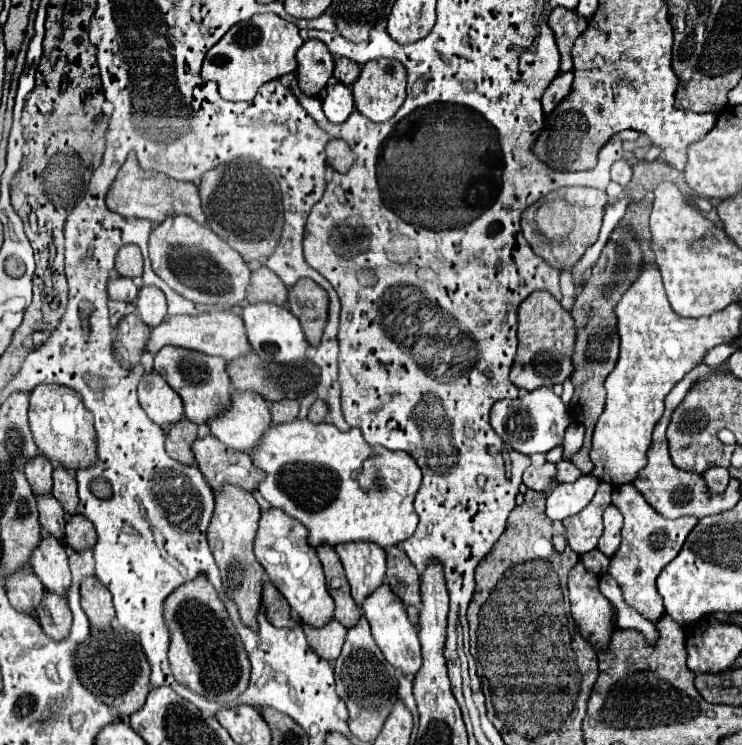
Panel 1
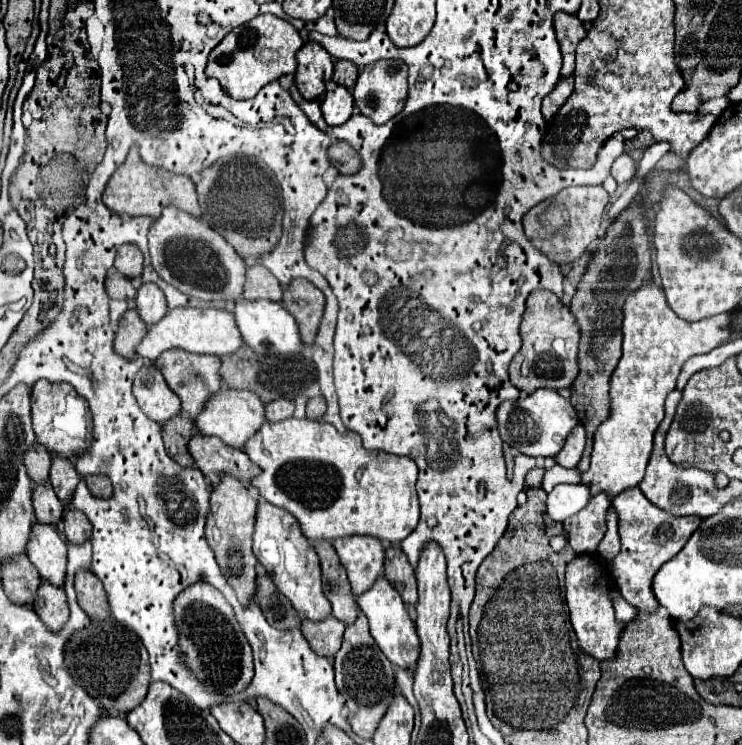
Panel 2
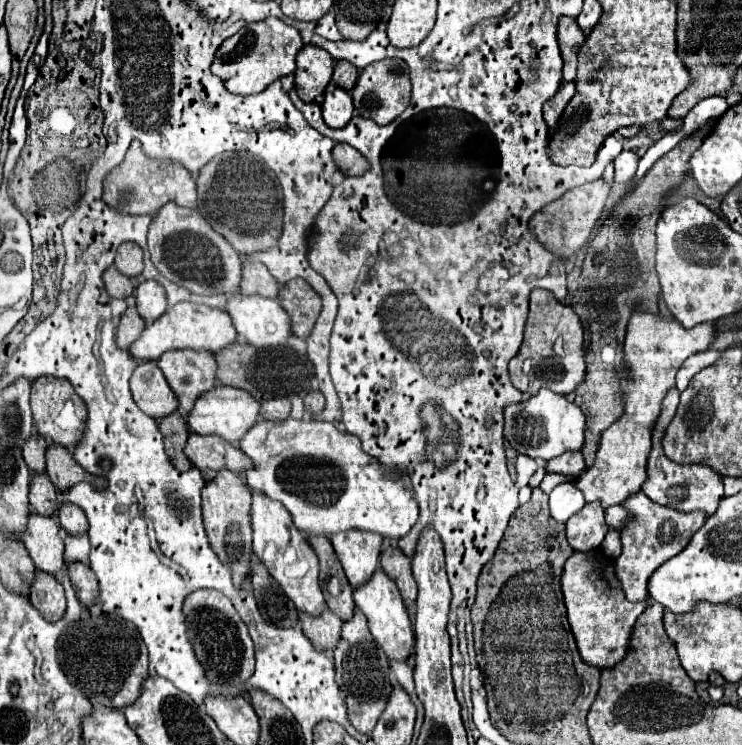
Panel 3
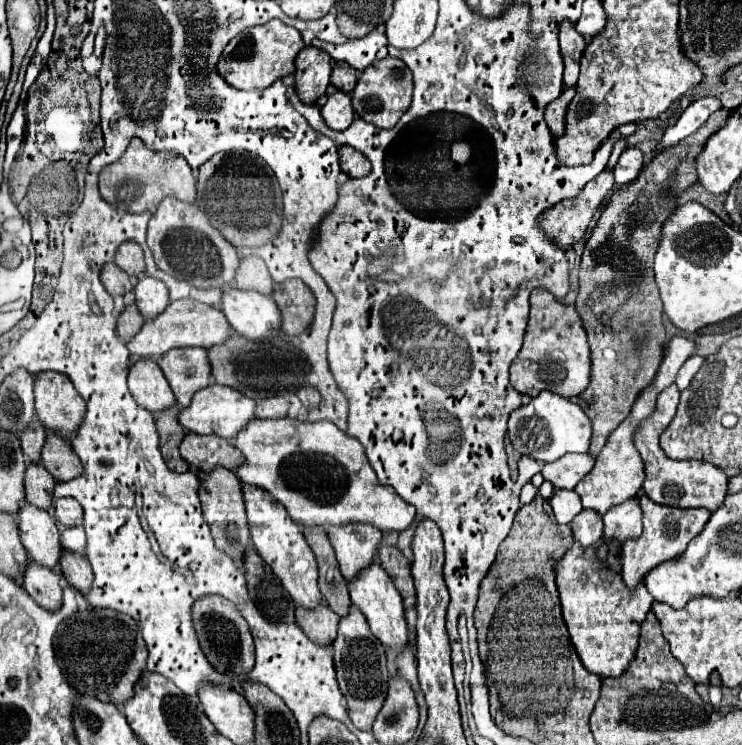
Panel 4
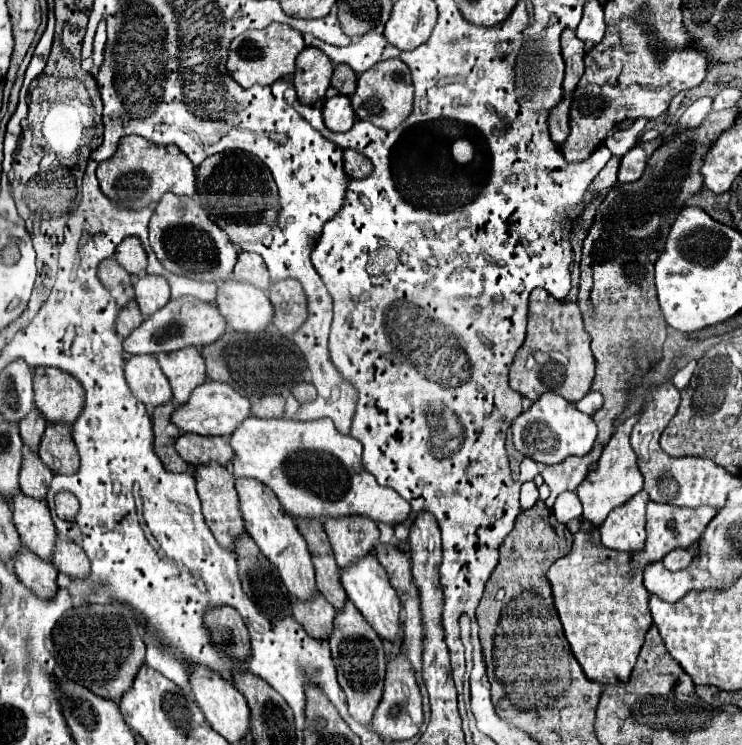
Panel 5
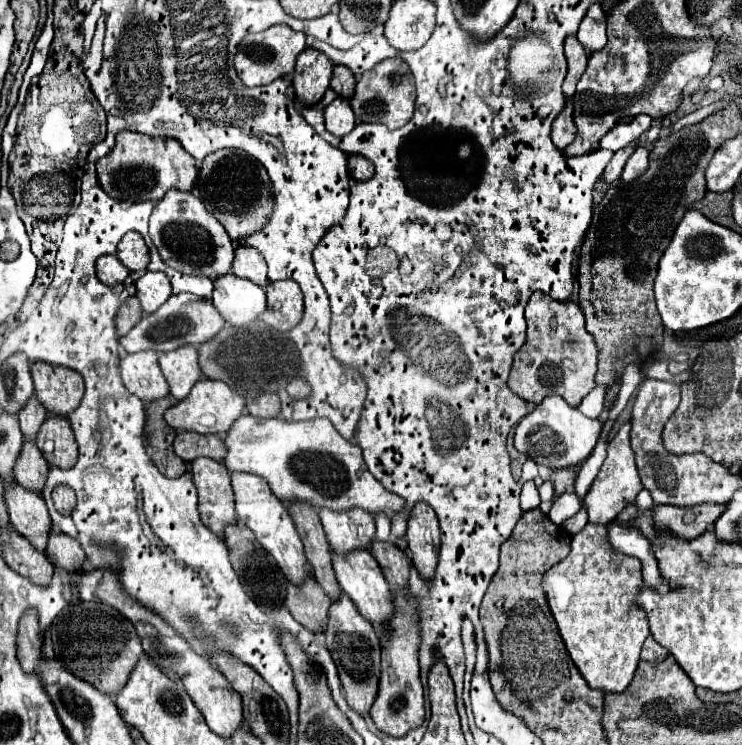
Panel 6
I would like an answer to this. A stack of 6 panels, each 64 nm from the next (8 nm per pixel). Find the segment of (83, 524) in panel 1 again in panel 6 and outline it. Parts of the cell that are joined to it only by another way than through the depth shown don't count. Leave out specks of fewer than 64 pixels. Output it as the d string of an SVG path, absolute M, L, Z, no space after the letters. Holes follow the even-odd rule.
M56 486L52 490L52 500L54 500L54 506L60 514L70 514L72 512L72 506L76 506L76 494L70 486Z

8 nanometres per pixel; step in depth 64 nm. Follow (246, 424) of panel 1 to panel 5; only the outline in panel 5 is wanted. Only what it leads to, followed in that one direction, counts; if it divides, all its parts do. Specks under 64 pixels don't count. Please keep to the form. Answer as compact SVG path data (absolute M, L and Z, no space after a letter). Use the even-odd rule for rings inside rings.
M204 382L194 388L190 400L184 406L178 406L172 412L172 424L174 426L186 426L182 432L194 432L202 436L230 436L236 426L250 416L250 402L236 394L228 384L224 382Z

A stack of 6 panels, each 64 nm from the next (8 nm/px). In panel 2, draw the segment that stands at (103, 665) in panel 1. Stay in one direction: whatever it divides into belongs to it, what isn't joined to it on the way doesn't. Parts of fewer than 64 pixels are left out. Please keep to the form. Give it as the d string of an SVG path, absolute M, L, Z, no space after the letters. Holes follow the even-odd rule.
M114 618L102 622L88 622L84 630L70 636L64 650L64 662L74 682L84 692L96 698L108 712L126 714L144 700L150 684L148 652L140 638Z

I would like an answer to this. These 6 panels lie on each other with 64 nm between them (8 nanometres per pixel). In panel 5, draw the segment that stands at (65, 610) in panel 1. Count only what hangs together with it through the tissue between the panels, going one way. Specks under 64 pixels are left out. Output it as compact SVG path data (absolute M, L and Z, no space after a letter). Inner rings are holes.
M22 546L12 558L12 566L14 566L14 572L18 574L18 578L28 588L36 590L36 594L40 594L40 598L54 596L58 572L52 566L52 562L38 558L36 554L32 554L32 550Z

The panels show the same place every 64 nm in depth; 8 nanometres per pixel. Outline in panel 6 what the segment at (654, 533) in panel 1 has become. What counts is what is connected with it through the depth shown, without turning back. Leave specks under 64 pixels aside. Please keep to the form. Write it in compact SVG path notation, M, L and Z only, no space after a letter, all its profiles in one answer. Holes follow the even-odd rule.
M714 502L688 506L688 508L656 506L654 520L656 520L656 528L668 528L678 538L696 538L704 530L712 528L712 524L720 518L724 510L726 504L714 504Z

